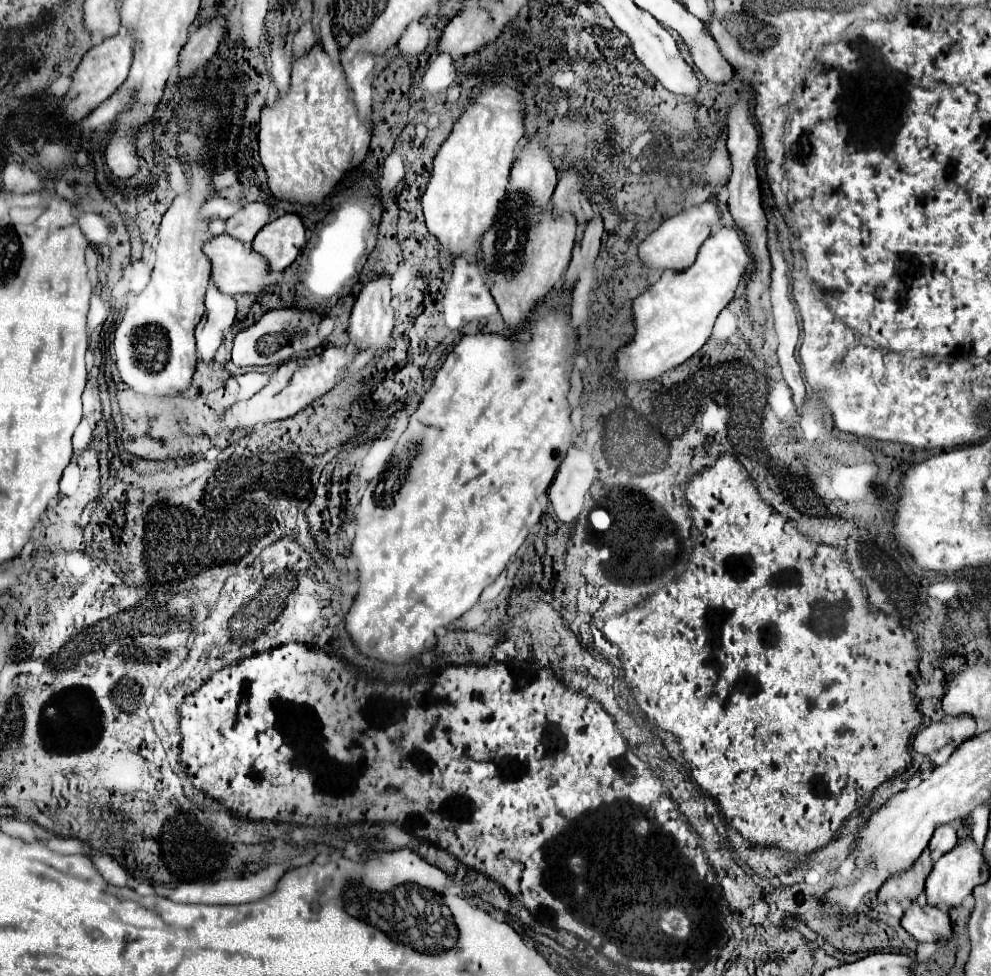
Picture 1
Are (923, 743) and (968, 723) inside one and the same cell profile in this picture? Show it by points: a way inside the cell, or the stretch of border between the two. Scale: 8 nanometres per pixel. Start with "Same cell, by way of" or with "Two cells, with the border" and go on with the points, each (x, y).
Same cell, by way of (946, 727)

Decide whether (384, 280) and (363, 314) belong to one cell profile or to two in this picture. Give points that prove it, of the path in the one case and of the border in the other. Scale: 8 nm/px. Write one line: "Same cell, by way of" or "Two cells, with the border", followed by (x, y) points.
Same cell, by way of (366, 296)

